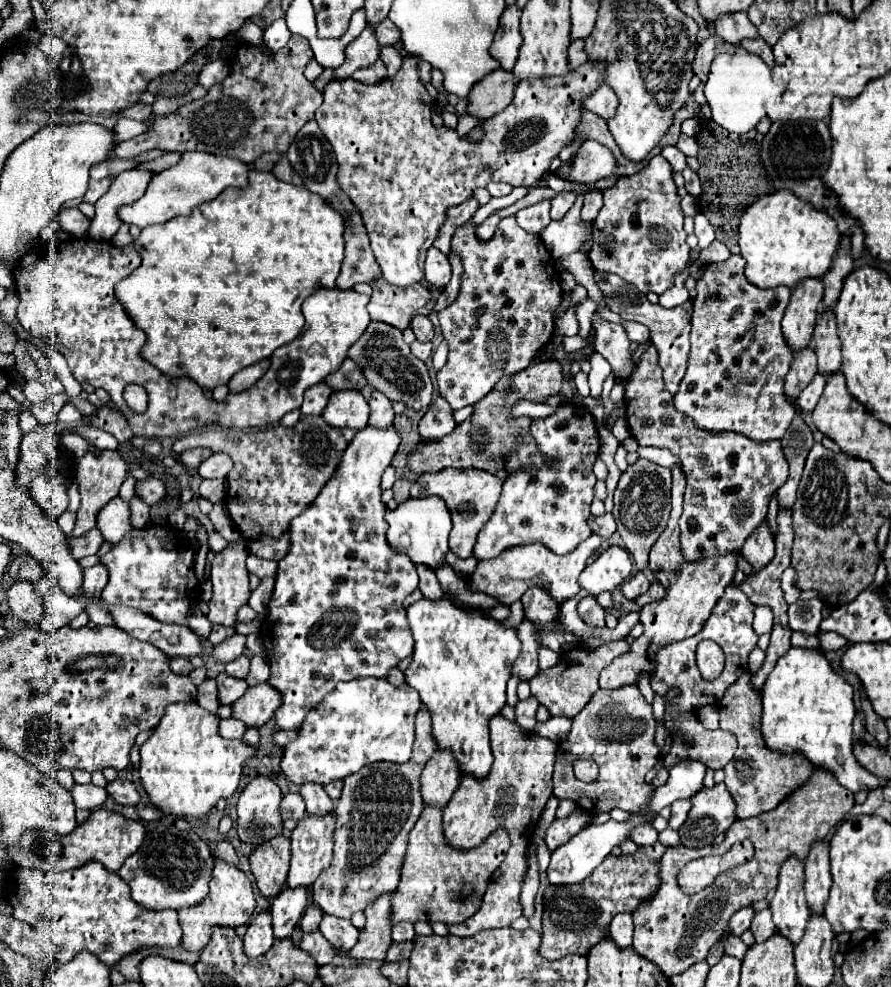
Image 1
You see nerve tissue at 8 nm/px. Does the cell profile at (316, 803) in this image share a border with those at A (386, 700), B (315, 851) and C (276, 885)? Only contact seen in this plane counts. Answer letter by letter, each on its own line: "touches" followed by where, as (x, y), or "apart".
A: touches (311, 782)
B: touches (319, 817)
C: apart

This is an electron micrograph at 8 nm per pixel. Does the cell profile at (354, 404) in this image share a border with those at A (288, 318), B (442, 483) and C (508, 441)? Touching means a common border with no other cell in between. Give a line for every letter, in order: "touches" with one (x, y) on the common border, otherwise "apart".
A: apart
B: apart
C: apart

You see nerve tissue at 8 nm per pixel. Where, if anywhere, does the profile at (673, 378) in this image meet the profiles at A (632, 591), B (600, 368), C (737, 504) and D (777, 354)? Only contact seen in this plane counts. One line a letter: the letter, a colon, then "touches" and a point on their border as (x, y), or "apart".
A: apart
B: apart
C: touches (661, 370)
D: touches (689, 345)

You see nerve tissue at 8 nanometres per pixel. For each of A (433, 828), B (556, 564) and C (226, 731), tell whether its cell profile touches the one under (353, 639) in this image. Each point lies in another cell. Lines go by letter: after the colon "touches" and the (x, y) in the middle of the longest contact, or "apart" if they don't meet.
A: apart
B: apart
C: apart

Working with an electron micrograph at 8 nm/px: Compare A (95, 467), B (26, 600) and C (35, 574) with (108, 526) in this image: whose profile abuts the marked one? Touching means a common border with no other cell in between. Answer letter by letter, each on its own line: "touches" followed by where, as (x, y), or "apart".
A: touches (103, 506)
B: apart
C: apart

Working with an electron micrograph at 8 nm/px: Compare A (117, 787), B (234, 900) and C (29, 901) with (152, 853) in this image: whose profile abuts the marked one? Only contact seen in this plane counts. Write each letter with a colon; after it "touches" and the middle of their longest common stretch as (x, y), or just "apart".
A: apart
B: touches (208, 890)
C: touches (136, 901)

